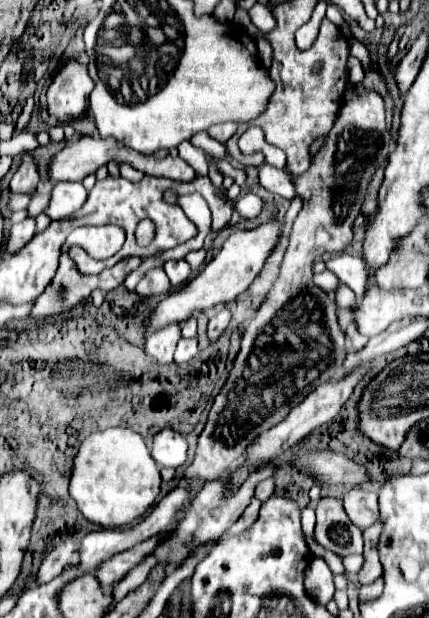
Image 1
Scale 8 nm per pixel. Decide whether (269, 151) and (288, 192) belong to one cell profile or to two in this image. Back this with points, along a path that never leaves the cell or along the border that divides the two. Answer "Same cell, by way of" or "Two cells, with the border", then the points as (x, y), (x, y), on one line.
Two cells, with the border (264, 162), (267, 163), (269, 166), (274, 166), (278, 169), (286, 169)

